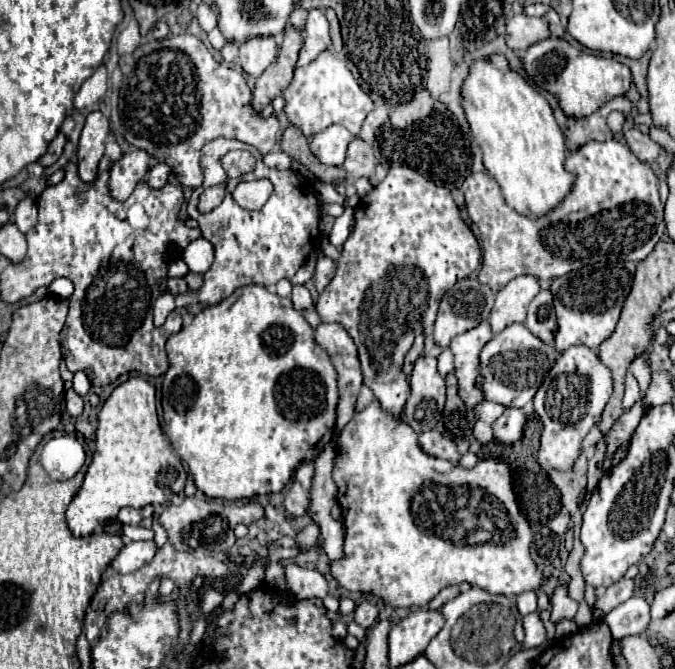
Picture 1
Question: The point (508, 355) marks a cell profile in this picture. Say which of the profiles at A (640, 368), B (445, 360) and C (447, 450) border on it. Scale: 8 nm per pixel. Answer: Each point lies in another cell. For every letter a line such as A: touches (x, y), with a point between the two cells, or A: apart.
A: apart
B: apart
C: apart

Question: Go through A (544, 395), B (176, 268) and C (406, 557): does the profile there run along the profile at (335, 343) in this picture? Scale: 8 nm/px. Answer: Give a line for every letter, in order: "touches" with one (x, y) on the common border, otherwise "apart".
A: apart
B: apart
C: touches (348, 421)

